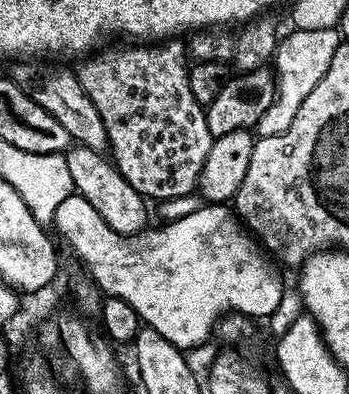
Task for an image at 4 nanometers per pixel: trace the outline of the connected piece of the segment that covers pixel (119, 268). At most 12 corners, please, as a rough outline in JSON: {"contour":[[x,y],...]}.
{"contour":[[72,192],[52,224],[103,295],[183,352],[282,278],[229,205],[121,234]]}

